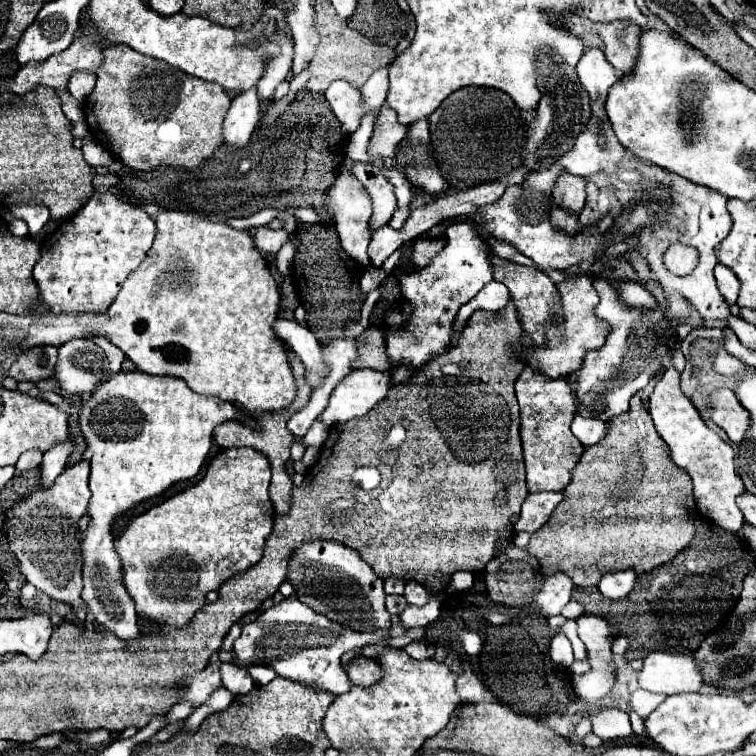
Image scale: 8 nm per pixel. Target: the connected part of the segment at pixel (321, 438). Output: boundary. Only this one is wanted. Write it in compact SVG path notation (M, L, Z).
M316 420L310 426L310 430L306 432L306 436L302 438L302 444L304 446L322 446L326 442L326 438L328 438L328 426L324 422Z

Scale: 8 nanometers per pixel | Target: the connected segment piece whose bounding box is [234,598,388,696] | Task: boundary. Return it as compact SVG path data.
M284 598L280 604L274 604L272 608L262 612L254 622L242 626L240 638L234 642L234 656L236 656L234 662L242 668L254 664L272 666L284 678L338 696L352 688L348 678L334 678L336 674L344 676L340 656L348 650L362 648L374 642L384 642L384 640L388 640L386 630L356 632L338 622L328 620L322 614L316 614L310 606L302 604L298 598Z

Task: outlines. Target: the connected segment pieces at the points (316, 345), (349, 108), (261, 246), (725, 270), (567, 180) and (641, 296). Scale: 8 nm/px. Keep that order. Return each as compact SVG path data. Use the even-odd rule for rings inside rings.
M278 320L274 324L276 334L300 356L306 372L304 372L304 380L306 384L316 390L322 386L322 378L326 378L326 362L322 358L322 344L316 340L316 336L300 326L294 320Z
M343 80L334 81L324 92L336 118L342 124L342 132L350 136L364 118L364 106L362 106L362 94L358 88Z
M274 219L268 224L268 226L248 228L248 232L250 232L252 240L254 240L254 246L256 246L260 252L276 254L276 252L282 248L282 244L286 242L286 238L288 238L286 230L277 230L283 228L283 226L283 221L280 219Z
M723 264L716 266L716 282L718 282L718 290L722 294L722 298L726 300L728 306L736 304L740 290L740 281L730 268Z
M562 172L554 184L554 190L552 190L554 202L558 206L564 206L566 210L570 210L574 214L580 214L582 206L586 202L586 190L584 188L586 188L586 178Z
M624 282L622 290L620 290L620 298L630 306L644 306L644 308L658 306L656 298L638 282Z

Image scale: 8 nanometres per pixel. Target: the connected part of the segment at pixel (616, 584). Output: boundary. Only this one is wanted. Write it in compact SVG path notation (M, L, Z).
M624 570L624 572L614 572L614 574L604 574L598 588L606 598L626 598L636 584L636 572L634 570Z

